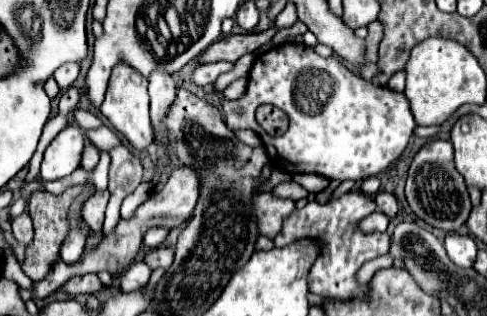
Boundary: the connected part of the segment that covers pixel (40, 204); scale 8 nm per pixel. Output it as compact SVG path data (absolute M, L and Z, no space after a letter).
M75 185L75 187L69 187L63 195L51 195L47 191L35 191L31 193L29 197L29 215L33 219L33 229L35 229L35 235L33 235L33 241L27 245L27 253L25 253L25 261L21 263L21 269L23 273L31 279L31 281L39 281L43 279L47 273L49 273L49 267L53 267L53 263L59 259L59 249L61 249L61 243L63 239L67 237L67 211L69 211L69 205L71 201L83 191L83 185Z

